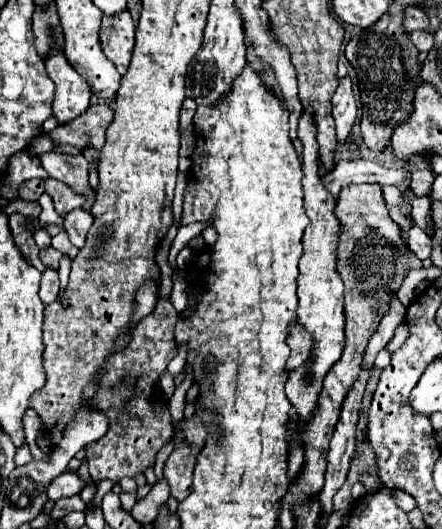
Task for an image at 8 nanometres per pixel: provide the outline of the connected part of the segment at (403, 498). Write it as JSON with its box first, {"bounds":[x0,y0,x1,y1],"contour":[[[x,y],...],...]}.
{"bounds":[392,491,416,513],"contour":[[[392,491],[394,493],[394,497],[396,497],[396,503],[398,503],[398,507],[402,509],[402,511],[406,511],[406,513],[410,513],[414,507],[416,507],[416,501],[408,495],[408,493],[404,493],[404,491]]]}

